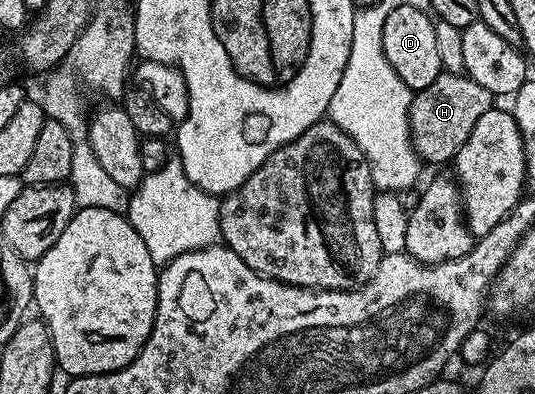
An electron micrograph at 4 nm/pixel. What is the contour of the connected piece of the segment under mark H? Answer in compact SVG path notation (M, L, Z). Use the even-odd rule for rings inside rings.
M442 71L431 87L414 92L409 108L409 140L413 142L413 150L422 162L430 161L433 165L452 162L459 147L463 147L467 135L471 135L475 119L479 119L483 111L494 108L494 105L494 94L479 87L479 83L467 75Z

